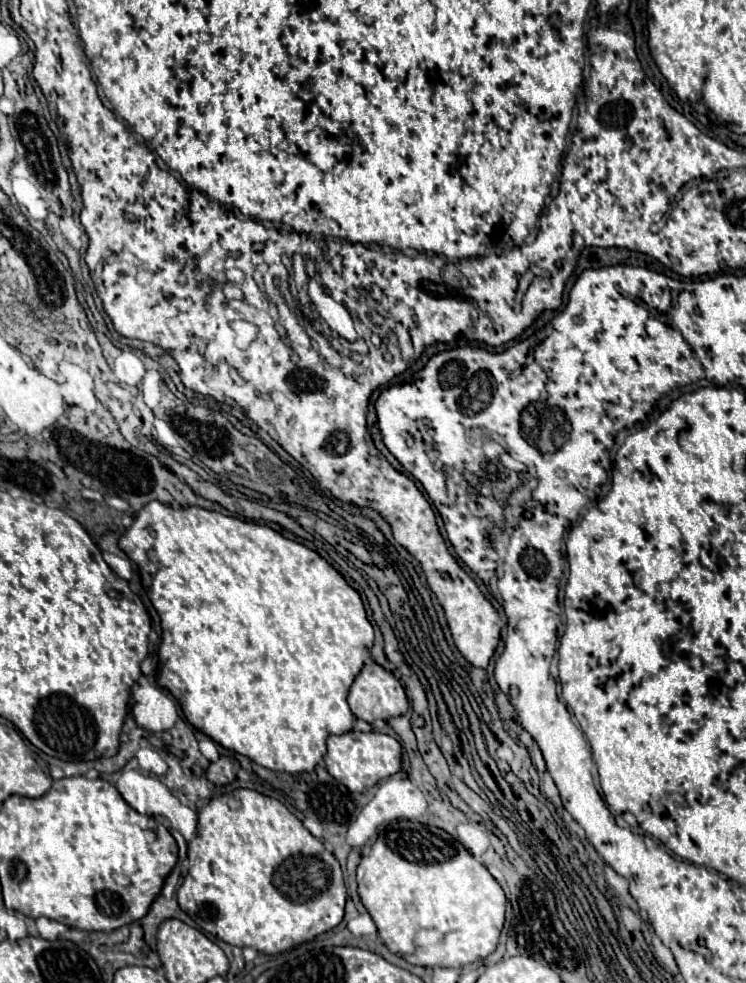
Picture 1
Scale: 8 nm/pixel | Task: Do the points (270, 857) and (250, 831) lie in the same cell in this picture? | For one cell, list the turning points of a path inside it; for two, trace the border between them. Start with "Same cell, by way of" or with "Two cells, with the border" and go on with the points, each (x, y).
Same cell, by way of (255, 847)

